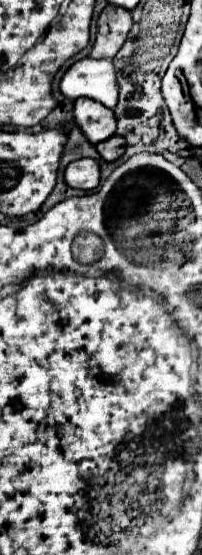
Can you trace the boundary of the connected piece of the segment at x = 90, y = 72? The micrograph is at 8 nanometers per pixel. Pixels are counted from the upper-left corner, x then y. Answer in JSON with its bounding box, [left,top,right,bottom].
[60,58,118,108]

